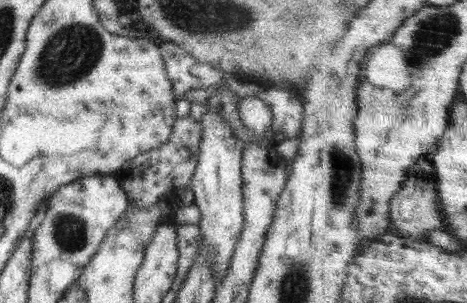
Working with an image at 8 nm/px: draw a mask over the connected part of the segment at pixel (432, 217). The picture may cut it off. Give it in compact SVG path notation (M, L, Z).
M420 160L418 164L412 166L406 188L403 187L402 192L393 198L391 217L394 228L400 232L400 236L430 243L433 232L450 232L450 224L440 202L438 188L437 169L432 160Z

